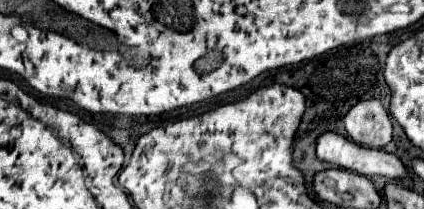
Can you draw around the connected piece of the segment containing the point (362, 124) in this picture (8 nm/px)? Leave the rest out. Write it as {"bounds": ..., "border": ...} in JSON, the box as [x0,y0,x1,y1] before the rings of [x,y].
{"bounds":[343,99,393,149],"border":[[[377,99],[359,101],[355,107],[349,109],[343,123],[351,141],[361,147],[381,149],[393,139],[391,119]]]}

